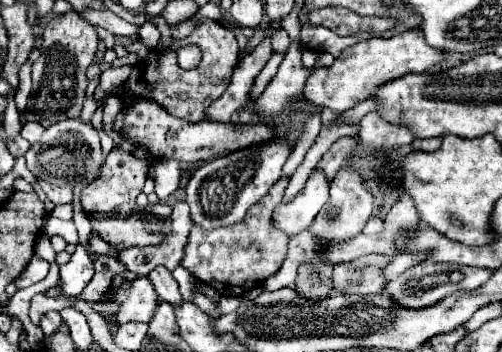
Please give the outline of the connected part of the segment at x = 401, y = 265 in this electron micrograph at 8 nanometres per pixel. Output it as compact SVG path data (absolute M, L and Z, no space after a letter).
M417 253L416 255L412 254L399 254L394 257L389 265L383 269L383 275L387 280L392 280L398 277L401 273L414 267L426 259L425 253Z

